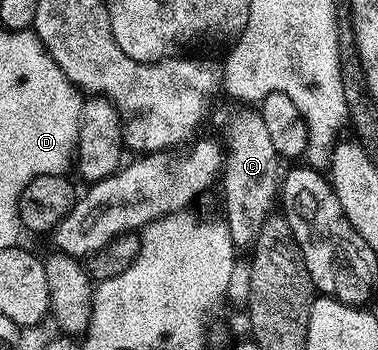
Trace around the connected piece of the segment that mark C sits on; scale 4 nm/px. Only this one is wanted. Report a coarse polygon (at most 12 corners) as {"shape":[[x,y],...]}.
{"shape":[[241,106],[223,139],[223,222],[256,241],[279,194],[260,111]]}

